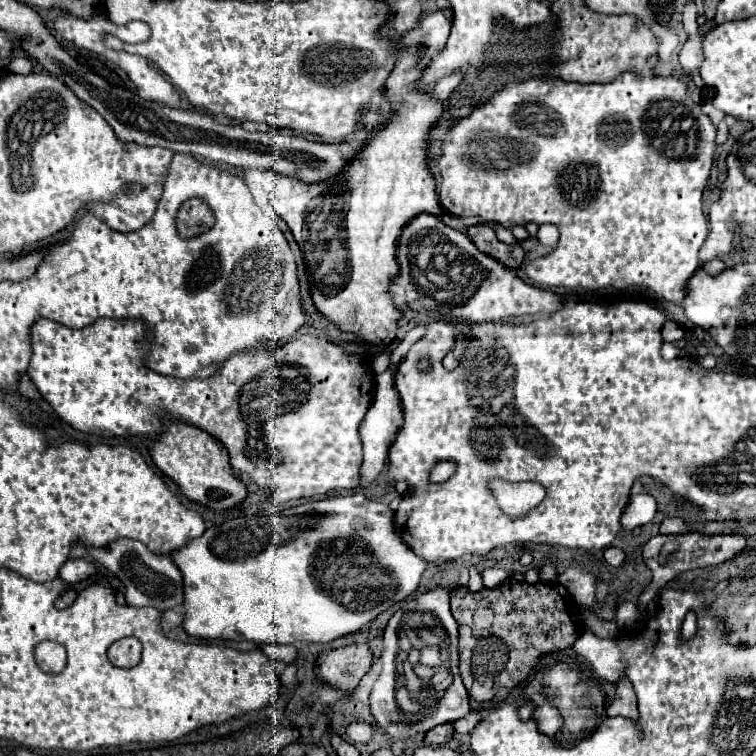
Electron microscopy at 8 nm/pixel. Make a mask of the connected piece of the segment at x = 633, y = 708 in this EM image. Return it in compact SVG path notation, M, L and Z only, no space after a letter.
M625 675L619 679L619 683L615 685L615 699L607 709L609 717L629 717L629 719L637 719L639 711L637 711L637 697L633 691L633 685L629 683L629 679L625 679Z

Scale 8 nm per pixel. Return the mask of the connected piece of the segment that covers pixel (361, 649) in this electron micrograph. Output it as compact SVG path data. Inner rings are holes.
M351 645L325 651L317 659L317 675L343 691L355 687L371 667L371 651L367 645Z

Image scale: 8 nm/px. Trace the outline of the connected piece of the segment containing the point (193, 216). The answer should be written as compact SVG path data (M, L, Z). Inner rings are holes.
M191 199L189 203L183 203L183 207L177 215L177 231L183 237L193 237L193 235L205 233L211 225L213 225L213 215L201 203L201 199Z

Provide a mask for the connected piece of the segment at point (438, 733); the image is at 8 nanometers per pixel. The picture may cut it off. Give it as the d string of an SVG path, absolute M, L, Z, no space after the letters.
M447 723L447 725L437 725L435 729L431 729L427 733L427 743L429 745L443 745L447 743L449 739L453 737L453 727Z

